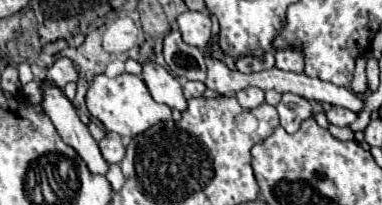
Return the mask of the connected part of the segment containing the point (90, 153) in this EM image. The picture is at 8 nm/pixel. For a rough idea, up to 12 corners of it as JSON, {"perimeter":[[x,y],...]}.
{"perimeter":[[43,82],[43,110],[63,142],[91,172],[107,172],[97,142],[77,108]]}

